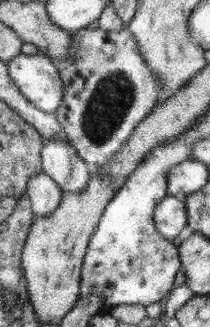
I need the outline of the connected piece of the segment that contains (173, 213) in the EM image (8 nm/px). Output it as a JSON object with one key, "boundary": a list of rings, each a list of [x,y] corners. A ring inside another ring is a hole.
{"boundary":[[[166,196],[154,213],[156,230],[162,237],[173,240],[188,224],[187,208],[181,196]]]}

